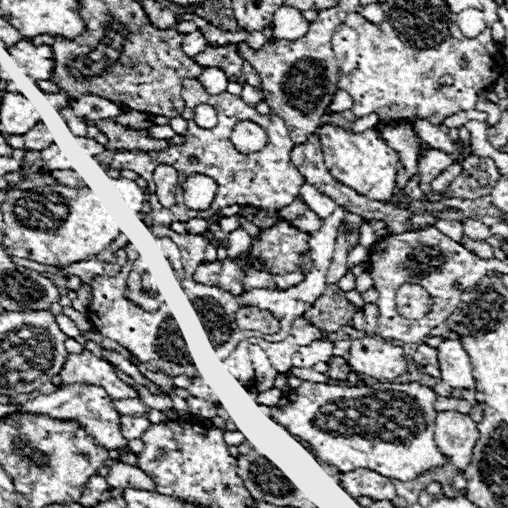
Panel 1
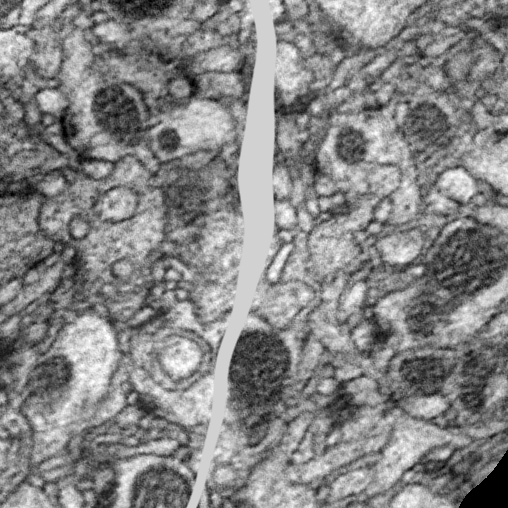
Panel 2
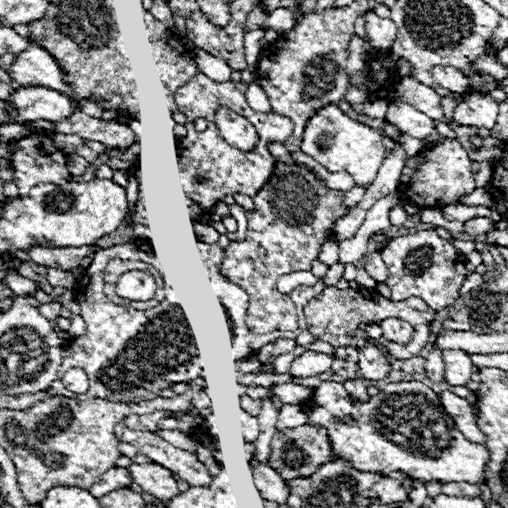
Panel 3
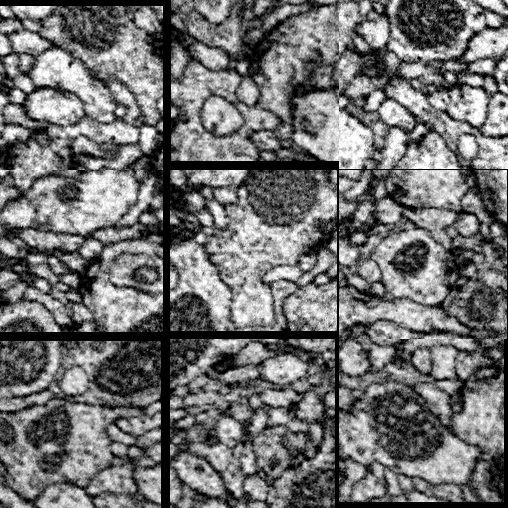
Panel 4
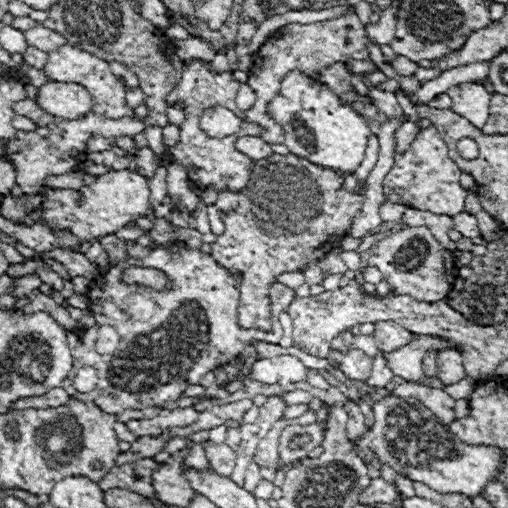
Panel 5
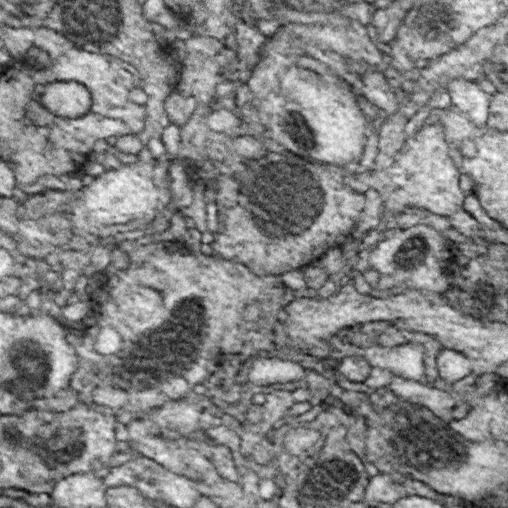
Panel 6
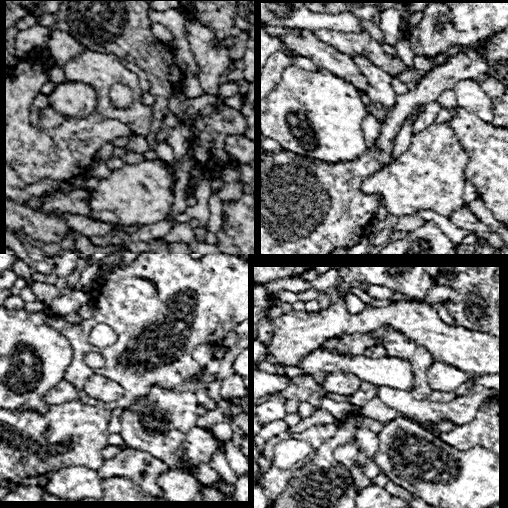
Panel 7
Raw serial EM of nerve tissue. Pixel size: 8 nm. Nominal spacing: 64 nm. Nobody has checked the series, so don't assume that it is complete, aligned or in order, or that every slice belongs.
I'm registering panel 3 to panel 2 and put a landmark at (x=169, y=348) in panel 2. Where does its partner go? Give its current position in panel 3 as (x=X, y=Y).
(x=137, y=271)

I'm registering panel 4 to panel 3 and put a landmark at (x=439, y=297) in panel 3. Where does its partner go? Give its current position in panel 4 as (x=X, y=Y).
(x=434, y=298)

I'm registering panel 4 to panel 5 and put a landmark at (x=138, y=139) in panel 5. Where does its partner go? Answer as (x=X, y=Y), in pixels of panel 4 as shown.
(x=132, y=145)

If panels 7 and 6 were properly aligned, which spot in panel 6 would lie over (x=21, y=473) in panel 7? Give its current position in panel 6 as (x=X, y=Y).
(x=28, y=480)

